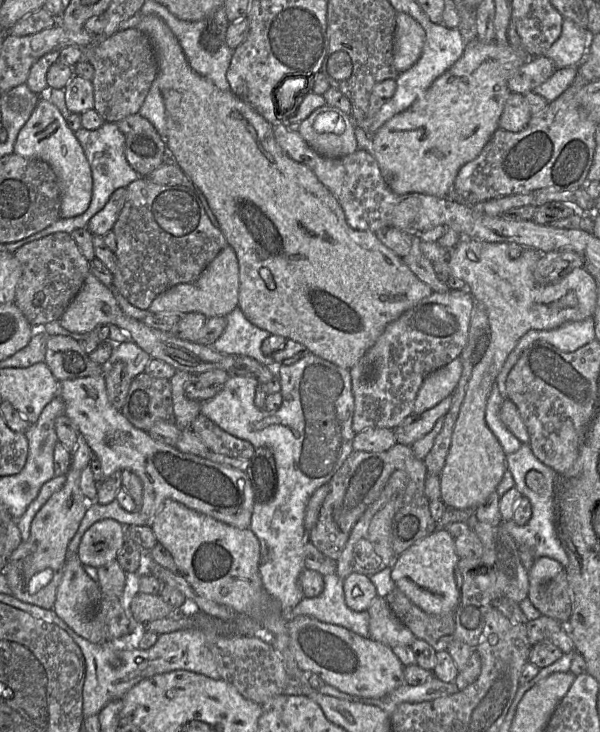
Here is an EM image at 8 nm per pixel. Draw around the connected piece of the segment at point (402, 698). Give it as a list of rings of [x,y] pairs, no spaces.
[[[435,676],[425,683],[416,686],[404,684],[382,698],[365,698],[350,695],[328,684],[316,690],[321,694],[333,696],[338,699],[377,706],[389,716],[403,702],[417,703],[430,701],[460,691],[454,682],[443,682]]]

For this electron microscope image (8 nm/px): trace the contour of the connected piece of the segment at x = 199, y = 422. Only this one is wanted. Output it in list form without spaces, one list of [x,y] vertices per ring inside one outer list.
[[[199,414],[190,427],[212,452],[247,460],[254,455],[255,447],[250,442],[225,432],[203,414]]]

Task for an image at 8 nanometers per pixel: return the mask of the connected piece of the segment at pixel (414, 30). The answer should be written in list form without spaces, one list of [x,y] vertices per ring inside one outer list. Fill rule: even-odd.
[[[396,14],[393,63],[398,73],[409,70],[420,58],[425,42],[425,31],[410,15]]]

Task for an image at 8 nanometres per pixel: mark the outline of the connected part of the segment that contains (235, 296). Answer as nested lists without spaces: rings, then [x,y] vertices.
[[[226,244],[215,259],[204,269],[198,279],[191,283],[177,284],[159,294],[151,303],[151,313],[188,314],[202,313],[207,318],[231,313],[239,304],[239,265],[234,249]]]

